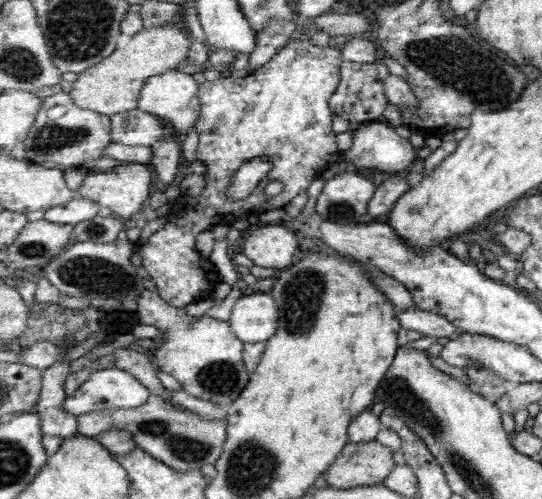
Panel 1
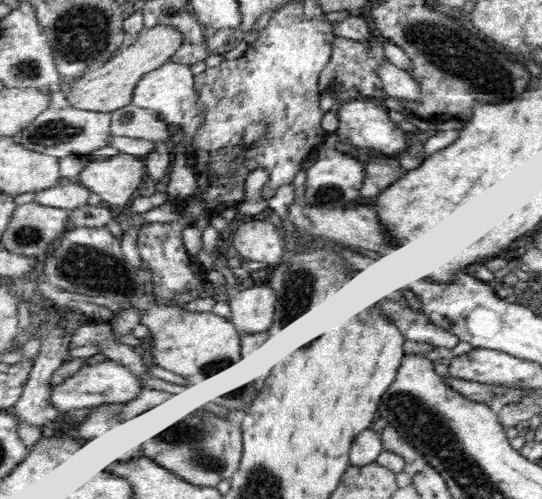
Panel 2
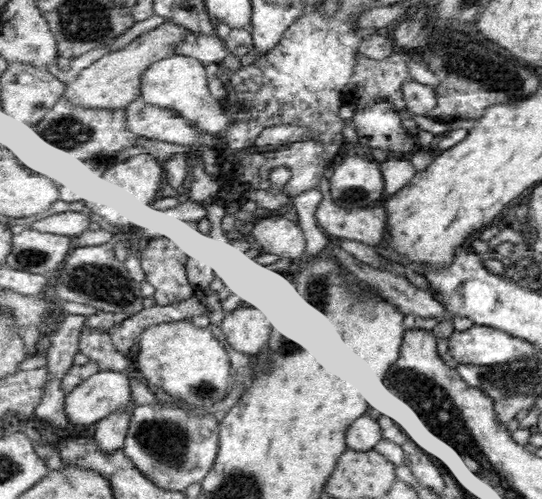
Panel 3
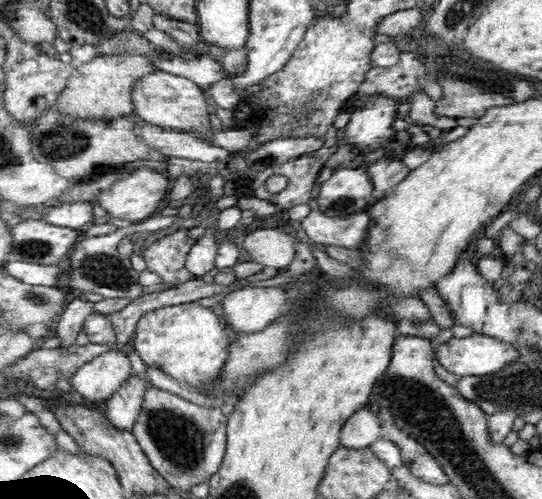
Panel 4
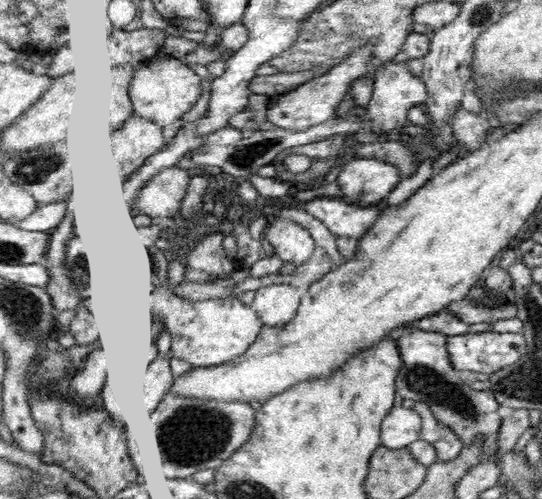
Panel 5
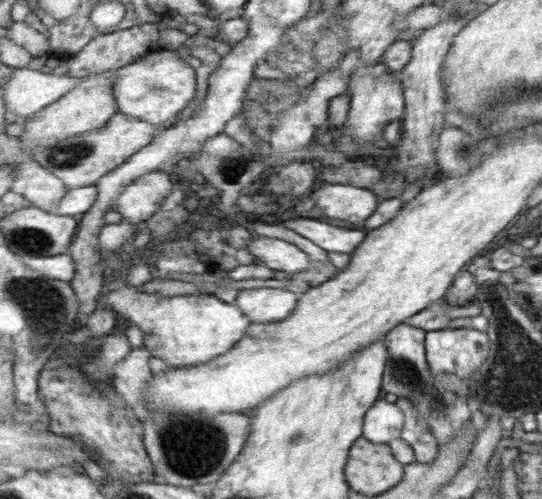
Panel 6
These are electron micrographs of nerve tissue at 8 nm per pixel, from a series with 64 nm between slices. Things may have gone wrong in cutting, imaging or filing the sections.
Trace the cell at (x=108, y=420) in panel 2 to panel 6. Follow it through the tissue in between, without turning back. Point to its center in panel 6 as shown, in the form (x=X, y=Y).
(x=128, y=379)

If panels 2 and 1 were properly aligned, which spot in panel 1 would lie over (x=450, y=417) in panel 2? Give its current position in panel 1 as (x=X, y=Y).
(x=447, y=407)

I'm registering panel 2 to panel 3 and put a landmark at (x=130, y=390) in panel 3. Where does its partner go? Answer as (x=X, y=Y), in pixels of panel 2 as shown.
(x=135, y=375)

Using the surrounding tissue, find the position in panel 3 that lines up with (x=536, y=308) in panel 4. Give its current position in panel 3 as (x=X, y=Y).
(x=541, y=298)

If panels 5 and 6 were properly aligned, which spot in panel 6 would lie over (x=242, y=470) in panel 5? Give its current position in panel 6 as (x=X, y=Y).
(x=235, y=482)

